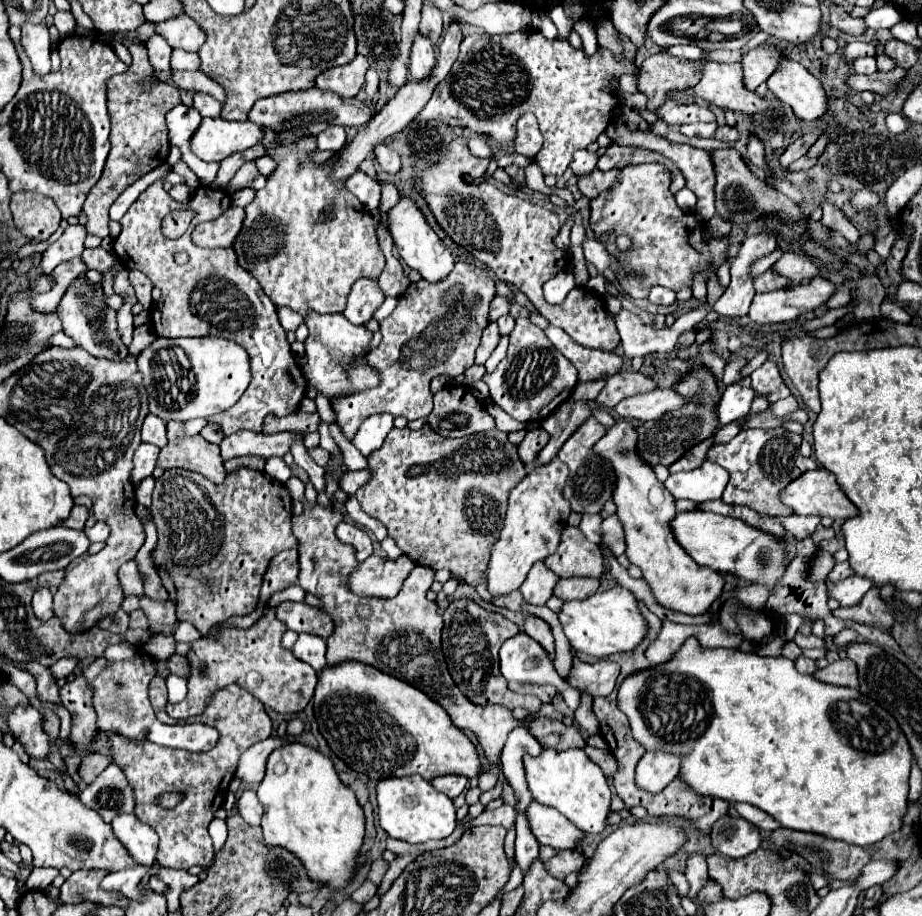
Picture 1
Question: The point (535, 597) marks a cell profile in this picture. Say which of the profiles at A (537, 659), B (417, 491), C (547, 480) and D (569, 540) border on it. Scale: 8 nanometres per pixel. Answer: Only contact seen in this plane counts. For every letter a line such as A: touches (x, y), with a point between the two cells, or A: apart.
A: apart
B: touches (528, 601)
C: touches (529, 570)
D: touches (551, 570)

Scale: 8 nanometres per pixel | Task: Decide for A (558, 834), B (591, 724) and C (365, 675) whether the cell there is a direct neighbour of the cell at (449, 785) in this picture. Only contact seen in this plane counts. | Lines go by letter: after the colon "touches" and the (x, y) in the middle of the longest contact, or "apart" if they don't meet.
A: apart
B: apart
C: touches (452, 774)

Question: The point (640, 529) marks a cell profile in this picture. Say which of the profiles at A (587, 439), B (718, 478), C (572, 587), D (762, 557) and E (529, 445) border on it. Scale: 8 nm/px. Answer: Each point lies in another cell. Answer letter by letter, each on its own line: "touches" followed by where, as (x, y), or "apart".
A: touches (609, 461)
B: touches (669, 492)
C: apart
D: touches (687, 552)
E: apart

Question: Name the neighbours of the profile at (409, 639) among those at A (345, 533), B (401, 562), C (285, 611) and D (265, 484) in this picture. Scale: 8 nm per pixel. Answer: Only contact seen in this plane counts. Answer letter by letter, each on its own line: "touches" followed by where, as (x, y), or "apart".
A: touches (344, 543)
B: touches (374, 597)
C: touches (330, 618)
D: touches (292, 531)

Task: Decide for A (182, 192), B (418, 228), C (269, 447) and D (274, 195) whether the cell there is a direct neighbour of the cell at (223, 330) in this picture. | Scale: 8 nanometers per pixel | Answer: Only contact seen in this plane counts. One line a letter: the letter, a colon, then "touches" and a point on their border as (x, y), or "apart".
A: touches (177, 200)
B: apart
C: touches (243, 429)
D: touches (254, 278)

